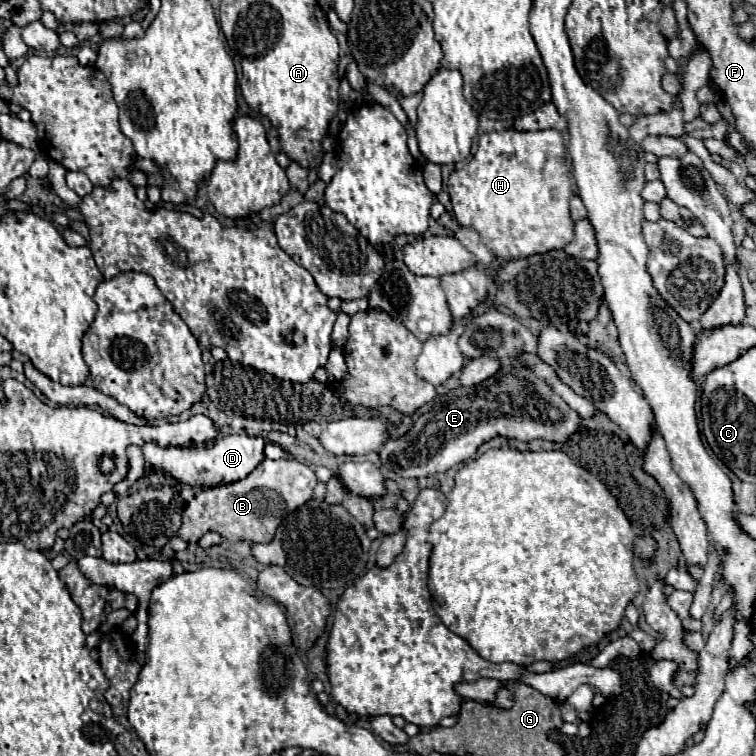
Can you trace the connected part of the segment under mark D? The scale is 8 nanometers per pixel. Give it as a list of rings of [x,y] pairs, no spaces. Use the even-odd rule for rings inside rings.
[[[226,435],[226,437],[218,439],[216,445],[206,447],[206,449],[178,449],[178,447],[160,449],[154,443],[146,443],[142,447],[142,453],[146,459],[146,469],[150,469],[150,467],[162,469],[180,483],[202,483],[206,487],[244,479],[264,459],[262,451],[264,451],[264,439],[248,437],[248,435]]]

